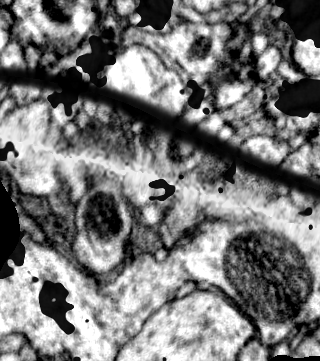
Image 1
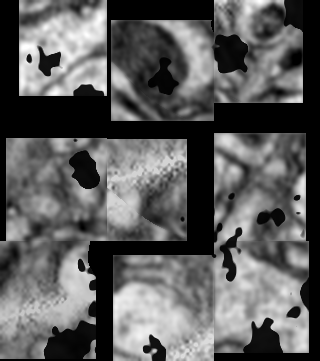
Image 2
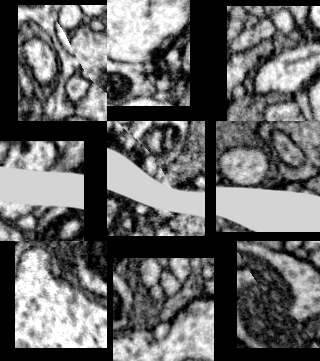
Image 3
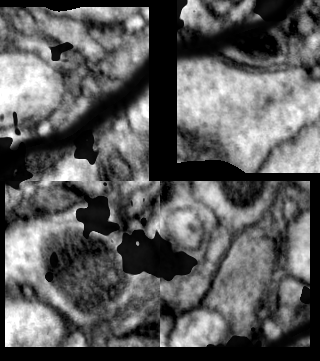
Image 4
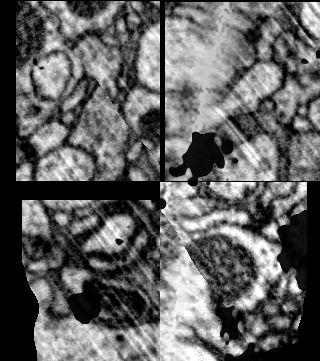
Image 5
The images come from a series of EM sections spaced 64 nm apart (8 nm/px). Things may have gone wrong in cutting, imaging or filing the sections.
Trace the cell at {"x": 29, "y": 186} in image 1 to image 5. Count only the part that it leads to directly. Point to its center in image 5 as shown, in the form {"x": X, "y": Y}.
{"x": 29, "y": 217}

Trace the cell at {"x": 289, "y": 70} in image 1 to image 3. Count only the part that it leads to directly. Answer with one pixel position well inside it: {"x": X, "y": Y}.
{"x": 286, "y": 24}

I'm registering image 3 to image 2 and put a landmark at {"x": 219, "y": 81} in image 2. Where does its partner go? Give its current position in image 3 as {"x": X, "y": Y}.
{"x": 149, "y": 285}

